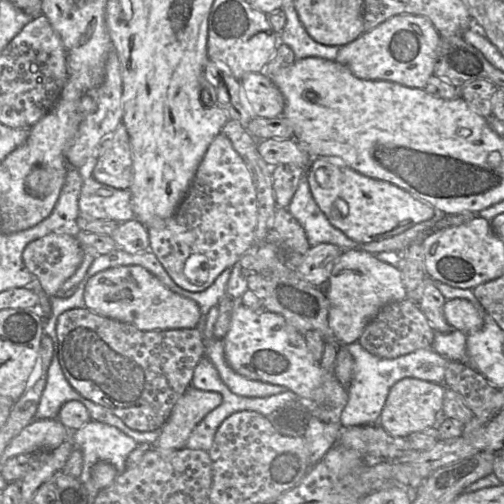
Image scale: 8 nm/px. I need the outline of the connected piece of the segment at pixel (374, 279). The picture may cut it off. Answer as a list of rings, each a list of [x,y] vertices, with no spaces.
[[[359,247],[344,250],[328,279],[328,322],[336,340],[347,345],[357,342],[365,326],[382,307],[406,298],[400,267],[392,266]]]

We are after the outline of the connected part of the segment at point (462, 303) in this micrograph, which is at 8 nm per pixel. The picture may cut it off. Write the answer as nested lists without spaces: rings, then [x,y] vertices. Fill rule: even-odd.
[[[454,298],[446,300],[443,312],[448,324],[455,330],[473,333],[483,326],[483,316],[468,300]]]

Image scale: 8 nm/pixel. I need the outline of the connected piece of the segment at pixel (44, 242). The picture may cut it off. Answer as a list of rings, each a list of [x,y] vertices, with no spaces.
[[[49,234],[30,242],[22,253],[26,268],[51,298],[78,269],[84,250],[76,237]]]

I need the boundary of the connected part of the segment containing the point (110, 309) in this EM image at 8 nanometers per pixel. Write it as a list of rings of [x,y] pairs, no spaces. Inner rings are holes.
[[[139,265],[118,266],[101,271],[88,281],[84,291],[85,307],[89,310],[121,322],[134,325],[140,330],[170,330],[195,328],[201,311],[192,299],[177,294],[165,286],[156,276]]]

